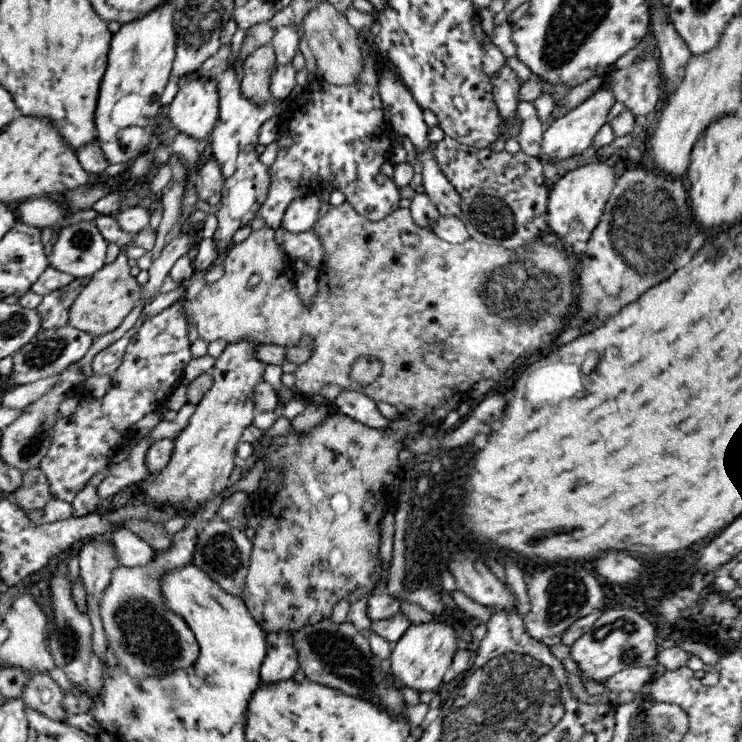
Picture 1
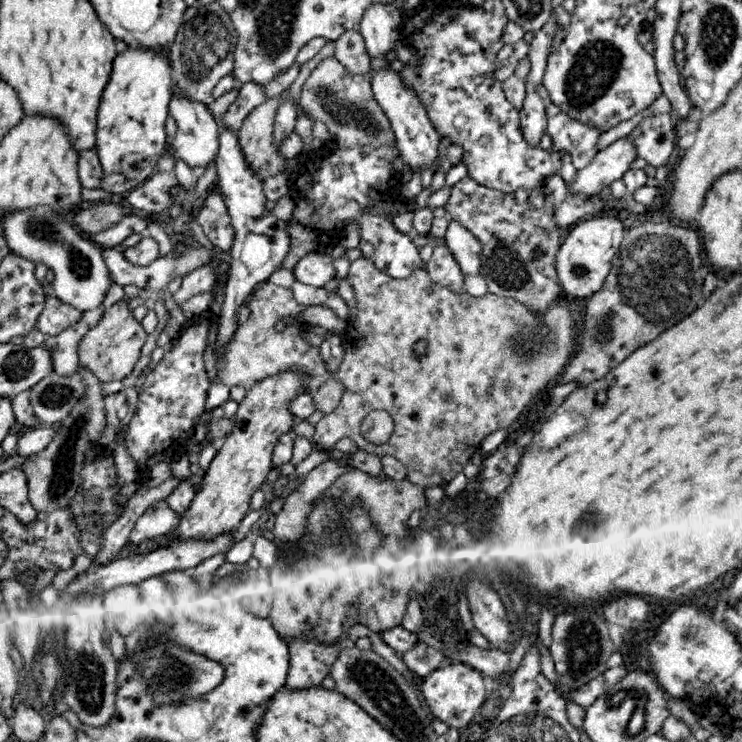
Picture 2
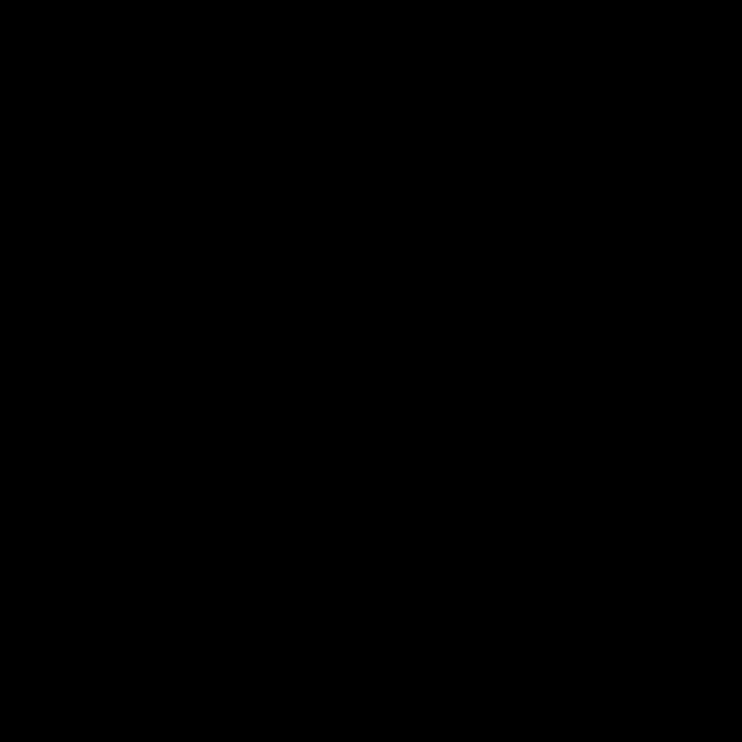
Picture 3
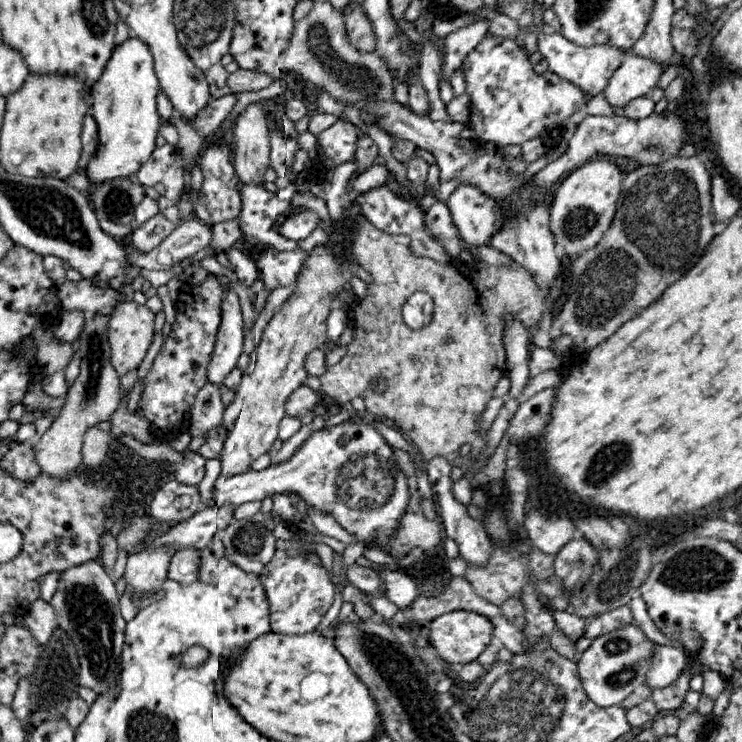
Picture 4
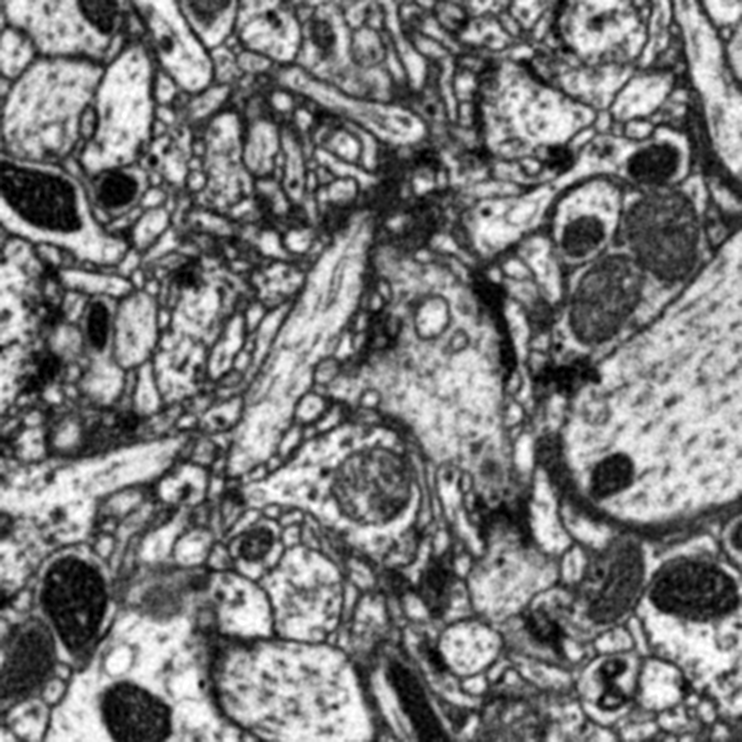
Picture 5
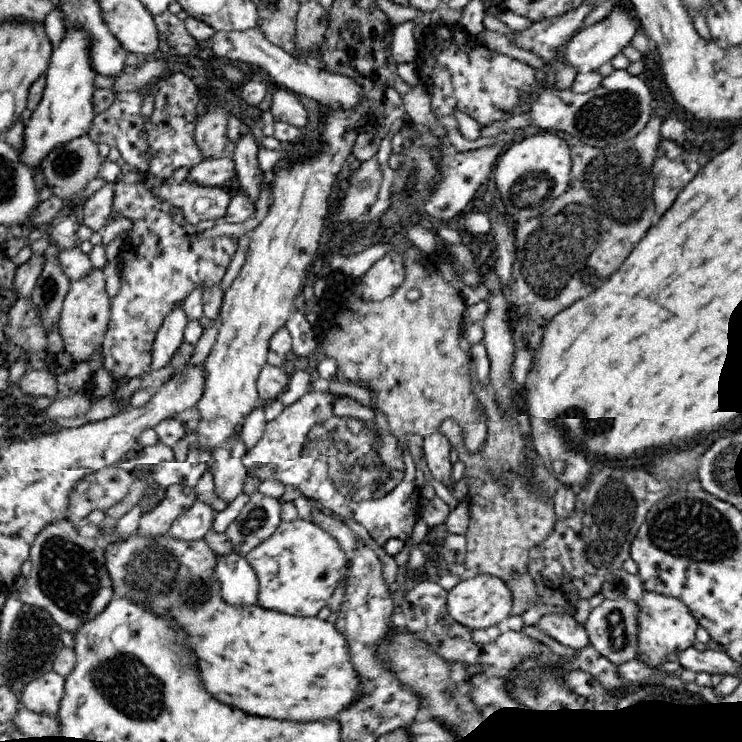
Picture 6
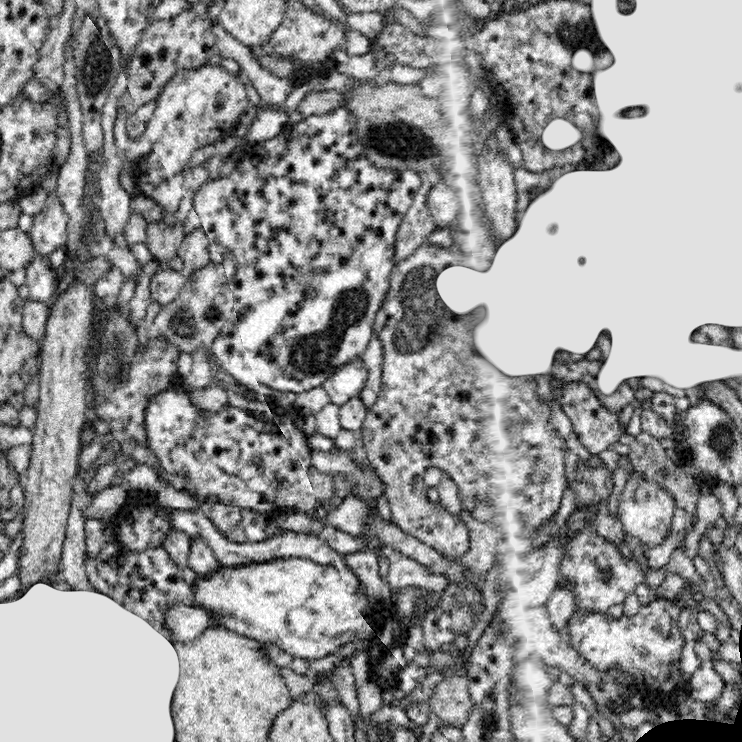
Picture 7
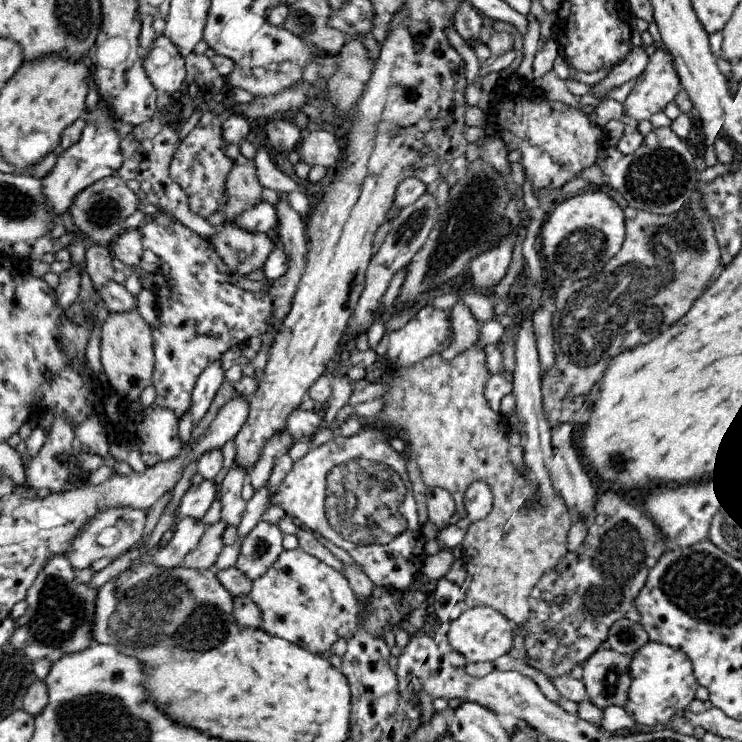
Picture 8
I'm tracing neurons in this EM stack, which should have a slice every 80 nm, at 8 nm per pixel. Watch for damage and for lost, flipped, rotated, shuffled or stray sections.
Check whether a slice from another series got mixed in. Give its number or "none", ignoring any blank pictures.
7

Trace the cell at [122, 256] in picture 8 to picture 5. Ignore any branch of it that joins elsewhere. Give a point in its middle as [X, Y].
[156, 222]

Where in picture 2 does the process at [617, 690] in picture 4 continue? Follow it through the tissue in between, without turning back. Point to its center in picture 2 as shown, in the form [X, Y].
[636, 707]

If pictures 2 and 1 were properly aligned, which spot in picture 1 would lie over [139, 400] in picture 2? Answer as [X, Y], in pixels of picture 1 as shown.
[126, 355]

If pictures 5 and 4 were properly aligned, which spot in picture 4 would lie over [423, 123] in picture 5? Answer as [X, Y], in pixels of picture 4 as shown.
[416, 114]

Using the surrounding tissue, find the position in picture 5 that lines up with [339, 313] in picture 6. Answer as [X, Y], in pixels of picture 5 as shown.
[388, 351]

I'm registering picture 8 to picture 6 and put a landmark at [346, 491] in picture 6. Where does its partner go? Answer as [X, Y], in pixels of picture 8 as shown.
[344, 528]

